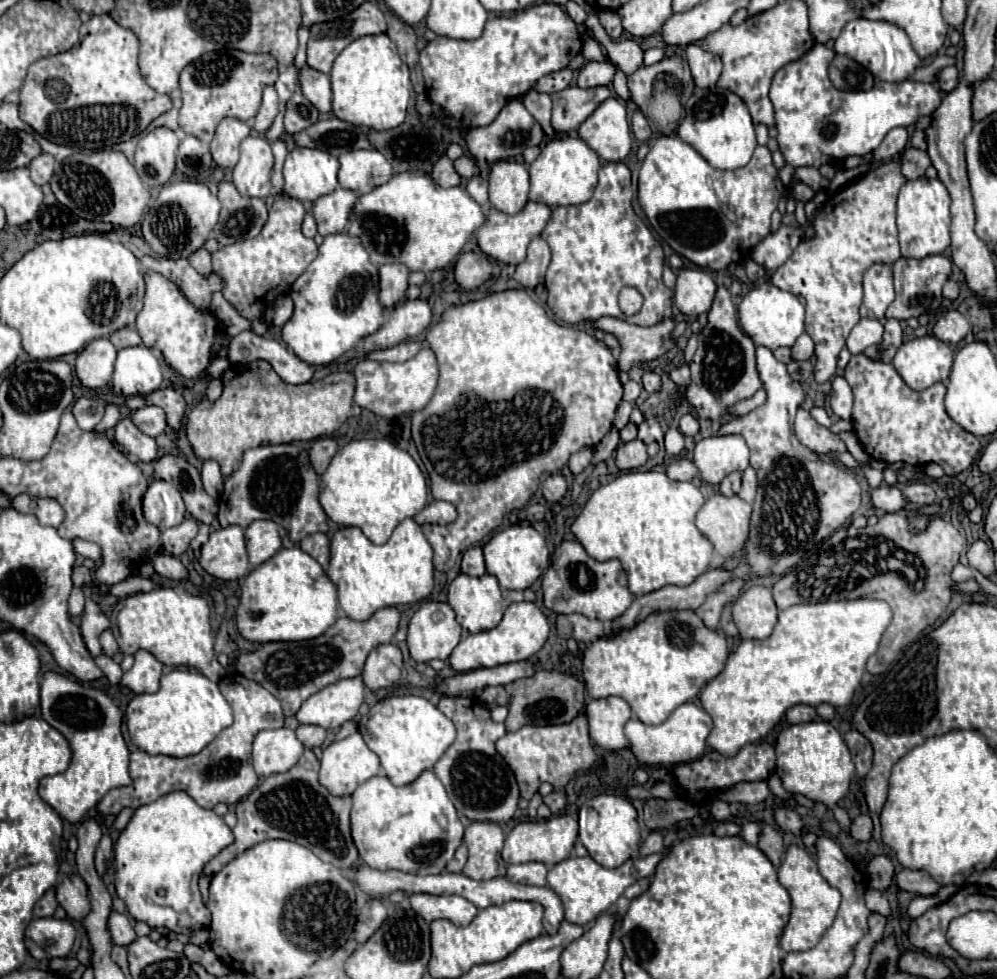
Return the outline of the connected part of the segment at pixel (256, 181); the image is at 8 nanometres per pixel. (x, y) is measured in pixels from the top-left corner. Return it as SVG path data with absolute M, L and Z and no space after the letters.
M247 136L241 142L241 156L233 168L233 184L241 196L267 198L271 194L273 154L261 136Z

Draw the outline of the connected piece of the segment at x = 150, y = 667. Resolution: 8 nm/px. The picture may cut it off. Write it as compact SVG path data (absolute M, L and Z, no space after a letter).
M137 650L135 652L135 664L129 672L123 674L121 684L127 686L135 694L157 692L161 672L163 672L163 664L151 652Z

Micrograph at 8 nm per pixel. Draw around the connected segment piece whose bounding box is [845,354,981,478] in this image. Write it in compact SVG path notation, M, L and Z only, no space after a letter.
M863 354L851 356L845 368L845 380L853 388L853 430L863 450L883 462L905 462L911 466L923 466L937 462L943 466L947 476L957 476L971 466L981 450L979 438L963 432L945 412L943 398L945 386L941 382L925 388L923 392L911 390L897 374L893 364L869 360Z

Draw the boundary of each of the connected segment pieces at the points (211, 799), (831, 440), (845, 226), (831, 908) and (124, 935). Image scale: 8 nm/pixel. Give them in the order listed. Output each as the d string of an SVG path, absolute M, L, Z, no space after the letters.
M237 672L227 674L219 682L221 694L233 708L235 722L225 728L211 744L207 744L199 754L185 756L185 758L171 758L171 756L151 756L147 752L133 752L129 764L131 784L109 790L97 806L101 816L119 814L123 808L139 808L145 806L159 796L165 796L175 790L187 792L201 808L213 808L219 802L237 804L237 800L245 798L259 782L253 766L251 766L251 744L259 730L281 728L283 726L283 712L279 700L259 686L255 680L249 680Z
M803 408L797 410L797 416L795 416L795 424L793 426L795 426L797 440L803 446L807 446L813 452L817 452L817 454L823 456L823 454L833 452L833 450L845 452L843 440L837 434L831 434L829 428L817 424L807 410L803 410Z
M893 158L833 192L813 220L813 238L803 238L791 258L771 276L771 282L777 288L803 296L805 300L805 332L815 342L817 384L833 378L837 354L845 346L851 328L859 322L859 306L863 300L861 280L865 270L871 264L893 264L901 258L895 226L895 202L905 182L907 178L901 172L901 160Z
M799 846L787 848L777 874L779 874L779 884L791 896L791 918L781 934L781 946L785 952L809 950L821 940L823 932L833 924L841 902L841 894L835 888L829 888L829 884L825 884L825 878L819 874L815 860L807 854L805 848Z
M115 910L111 912L107 926L109 926L111 940L113 940L113 944L117 944L117 946L129 946L129 944L135 942L135 938L137 938L131 922L127 920L127 916L125 916L125 914L119 914L119 912L115 912Z

